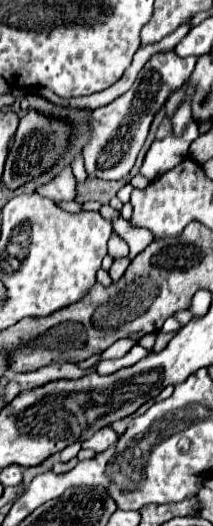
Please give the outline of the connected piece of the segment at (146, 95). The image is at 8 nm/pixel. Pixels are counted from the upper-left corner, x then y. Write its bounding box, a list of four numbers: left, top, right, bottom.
[83,51,197,181]

